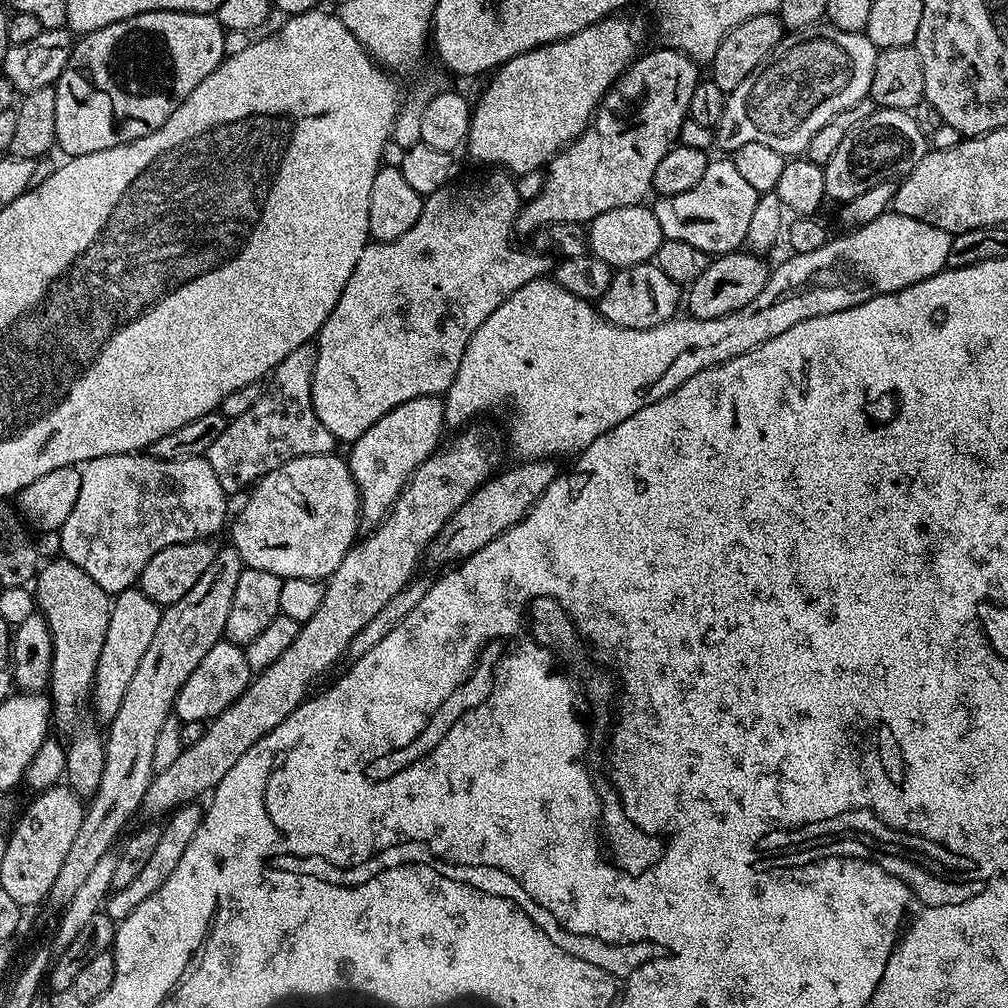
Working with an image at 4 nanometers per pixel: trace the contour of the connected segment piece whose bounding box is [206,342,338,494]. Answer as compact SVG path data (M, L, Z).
M309 342L290 350L286 358L270 373L264 393L238 418L228 420L226 430L210 446L206 458L229 494L255 485L267 472L278 470L287 460L303 456L327 456L335 453L338 442L314 414L312 405L312 375L316 365L316 344Z

